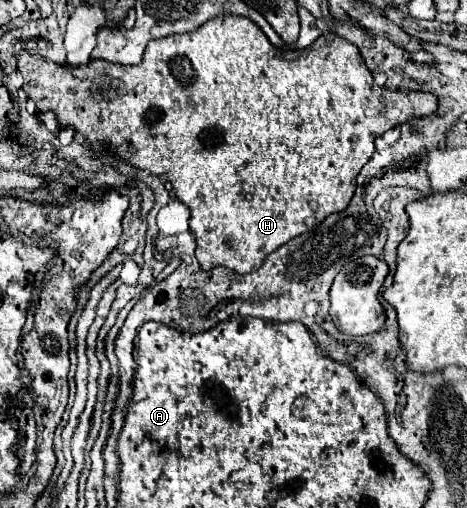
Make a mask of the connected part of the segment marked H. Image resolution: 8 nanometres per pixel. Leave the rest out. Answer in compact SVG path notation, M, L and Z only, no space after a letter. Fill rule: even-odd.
M216 16L196 32L184 32L184 34L166 36L160 40L150 40L148 48L144 50L142 62L136 66L120 66L106 60L92 60L88 64L72 68L66 64L60 66L42 56L30 54L28 50L22 50L18 54L18 70L24 76L22 88L26 90L28 98L36 102L36 108L40 112L52 110L58 116L60 128L74 126L78 134L82 134L90 144L94 144L96 154L104 150L104 142L106 142L118 156L128 160L132 166L140 170L148 170L156 176L166 172L176 198L180 198L190 208L190 230L198 242L196 260L200 262L202 270L210 270L214 266L226 266L238 274L248 274L258 270L264 258L270 252L274 252L278 246L286 244L298 234L308 232L310 228L316 228L329 215L345 210L356 190L358 172L374 154L374 138L382 136L386 130L400 126L416 116L432 114L438 106L436 104L438 98L430 92L388 90L386 86L376 86L370 70L366 68L358 52L358 46L344 38L338 38L338 34L334 32L328 32L316 38L304 50L280 50L266 38L266 34L256 24L252 24L252 20L242 16Z

